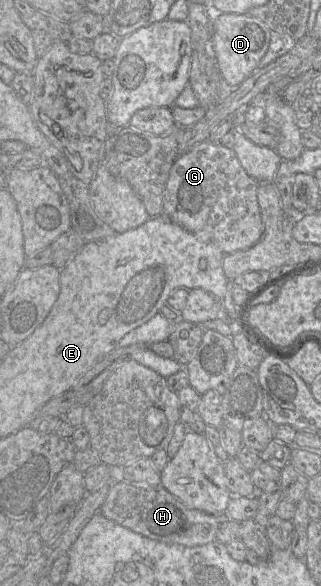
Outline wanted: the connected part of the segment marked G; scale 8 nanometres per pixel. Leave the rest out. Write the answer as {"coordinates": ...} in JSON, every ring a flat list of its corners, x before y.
{"coordinates":[[204,140,181,154,173,164,166,185,162,215,193,233,200,241,215,244,225,255,245,250,254,246,263,234,262,215,257,199,258,184,244,170,232,148]]}

